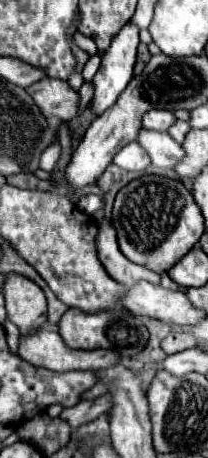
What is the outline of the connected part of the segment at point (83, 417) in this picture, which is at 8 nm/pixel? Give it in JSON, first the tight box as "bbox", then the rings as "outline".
{"bbox":[60,394,112,426],"outline":[[[102,394],[102,396],[94,398],[94,400],[82,400],[76,406],[66,408],[60,414],[60,418],[64,418],[70,426],[80,426],[80,424],[92,422],[96,416],[108,412],[110,408],[112,408],[112,396]]]}

